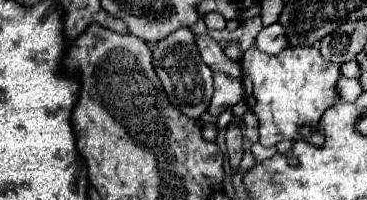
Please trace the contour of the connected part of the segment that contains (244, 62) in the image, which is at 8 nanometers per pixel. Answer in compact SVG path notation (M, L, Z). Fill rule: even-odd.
M249 47L241 57L241 69L243 69L243 89L245 89L245 103L247 107L257 115L259 119L259 143L265 147L273 147L283 139L299 139L299 127L301 125L317 125L323 111L337 103L335 83L339 79L339 65L323 59L317 47L285 47L279 55L267 55L261 53L255 47Z

